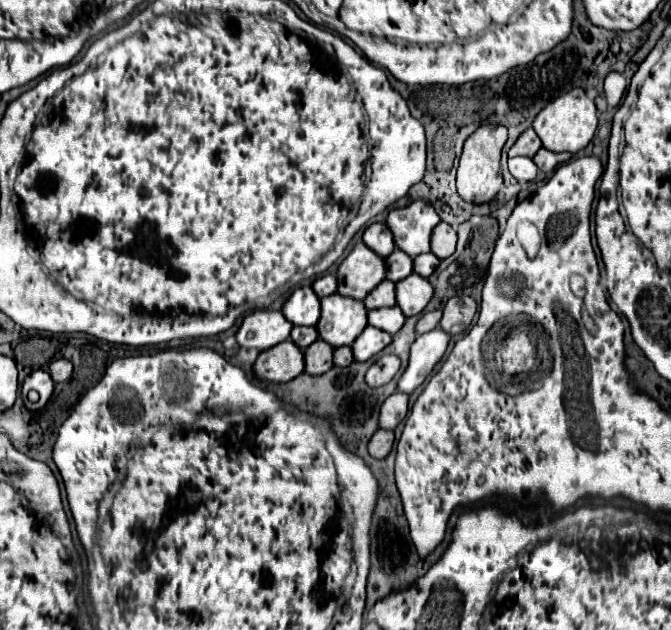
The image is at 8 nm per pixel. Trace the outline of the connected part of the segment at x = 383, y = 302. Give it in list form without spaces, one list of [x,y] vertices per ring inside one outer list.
[[[384,279],[384,283],[380,283],[376,289],[372,289],[366,299],[364,299],[364,307],[370,309],[380,309],[380,307],[394,307],[396,299],[394,299],[394,283]]]

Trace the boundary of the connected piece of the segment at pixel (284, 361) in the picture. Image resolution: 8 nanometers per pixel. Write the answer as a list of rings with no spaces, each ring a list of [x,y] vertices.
[[[286,339],[284,343],[270,347],[268,351],[262,351],[252,369],[254,377],[260,381],[286,383],[304,371],[304,355],[300,347]]]

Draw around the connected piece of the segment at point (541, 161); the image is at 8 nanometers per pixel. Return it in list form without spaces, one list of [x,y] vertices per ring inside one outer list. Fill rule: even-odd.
[[[540,149],[536,155],[534,155],[534,163],[538,165],[538,169],[542,171],[542,173],[546,173],[548,177],[556,171],[556,167],[558,165],[562,165],[562,163],[566,163],[566,161],[570,161],[570,153],[554,153],[554,151],[548,151],[548,149]]]

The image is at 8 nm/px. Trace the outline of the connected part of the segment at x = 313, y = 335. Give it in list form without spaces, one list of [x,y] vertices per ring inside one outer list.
[[[294,327],[290,337],[296,345],[306,349],[310,343],[314,343],[318,339],[318,331],[316,331],[316,327]]]

